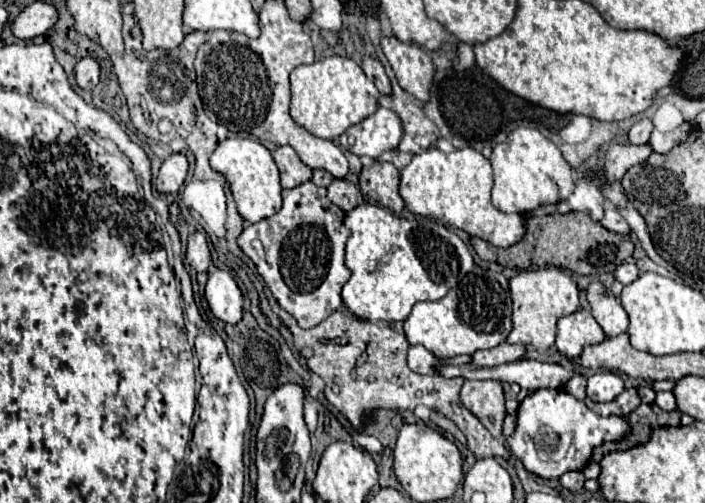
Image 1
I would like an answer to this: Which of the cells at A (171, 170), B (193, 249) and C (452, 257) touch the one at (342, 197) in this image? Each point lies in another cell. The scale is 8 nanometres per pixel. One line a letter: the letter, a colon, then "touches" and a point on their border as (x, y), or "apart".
A: apart
B: apart
C: touches (354, 208)

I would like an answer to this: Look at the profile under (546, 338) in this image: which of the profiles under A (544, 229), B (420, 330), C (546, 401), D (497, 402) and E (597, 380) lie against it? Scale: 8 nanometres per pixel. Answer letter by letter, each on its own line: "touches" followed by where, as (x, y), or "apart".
A: touches (552, 265)
B: touches (511, 311)
C: apart
D: apart
E: apart

